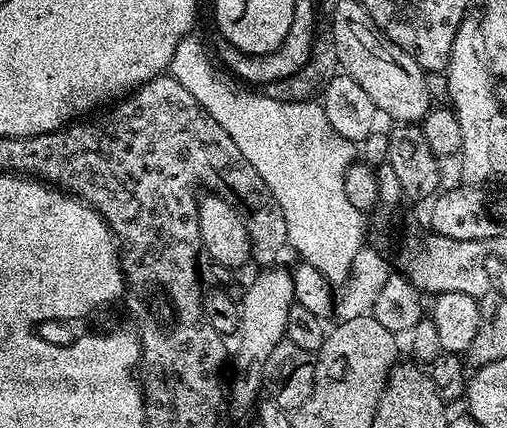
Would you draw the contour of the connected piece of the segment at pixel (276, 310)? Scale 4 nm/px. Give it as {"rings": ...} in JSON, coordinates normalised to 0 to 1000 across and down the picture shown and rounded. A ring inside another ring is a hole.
{"rings":[[[533,619],[517,633],[485,671],[469,722],[469,832],[460,832],[462,897],[452,897],[450,932],[462,939],[465,958],[489,958],[503,949],[505,935],[517,914],[517,853],[525,846],[529,825],[544,815],[564,792],[564,762],[568,759],[568,731],[582,715],[580,659],[566,626]]]}

